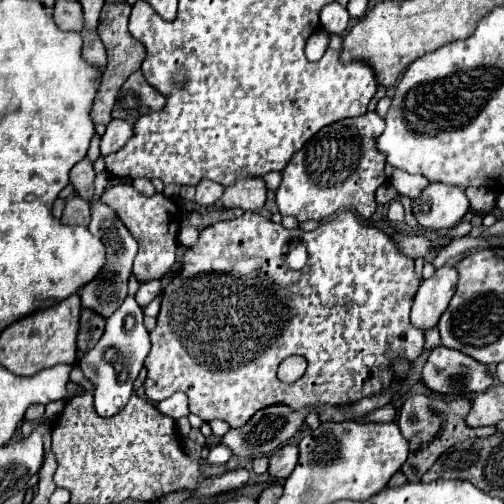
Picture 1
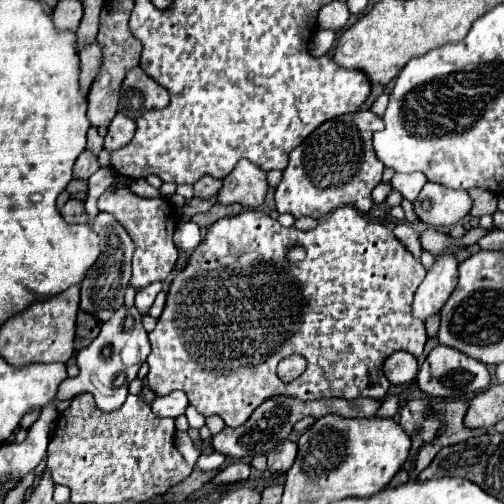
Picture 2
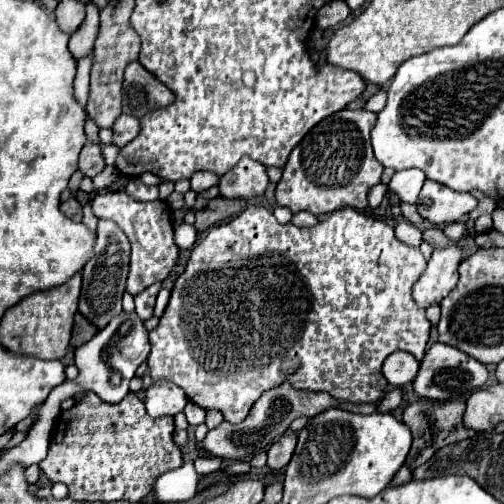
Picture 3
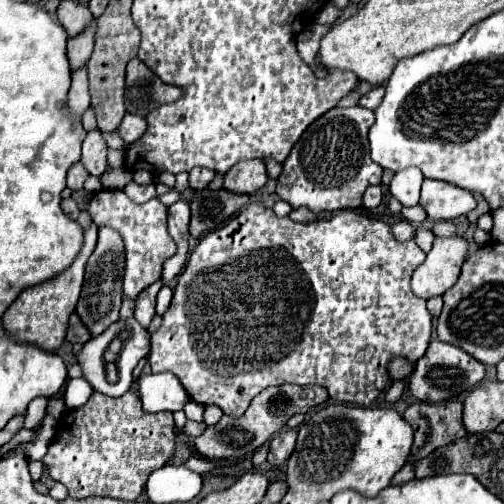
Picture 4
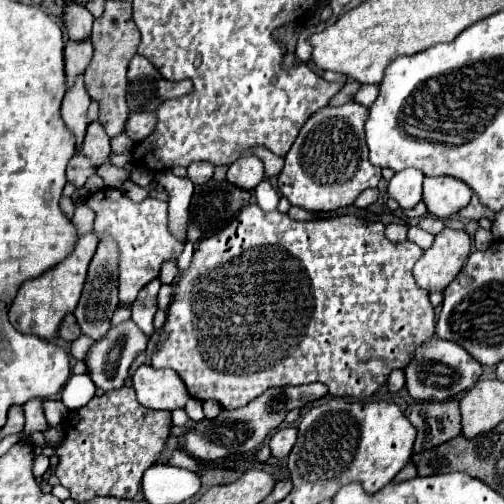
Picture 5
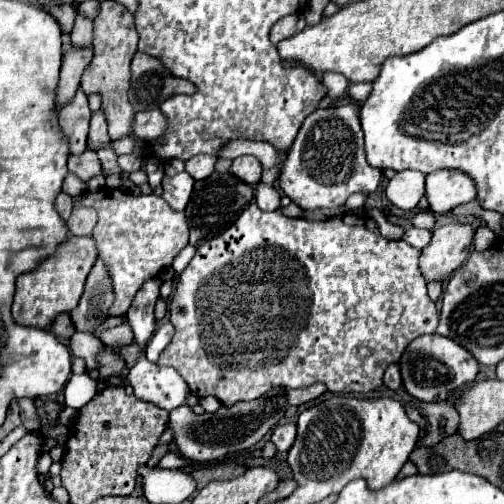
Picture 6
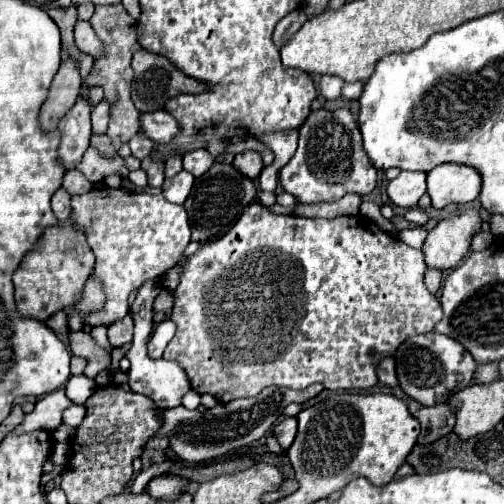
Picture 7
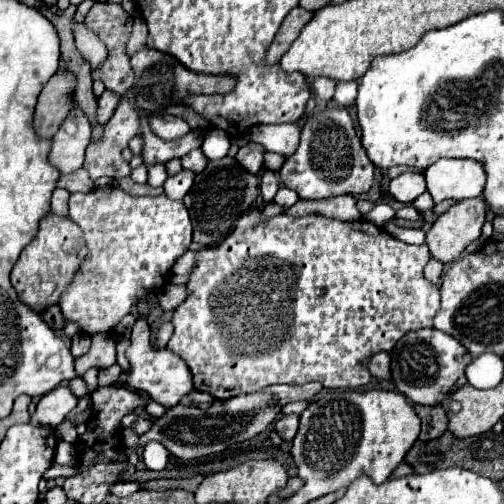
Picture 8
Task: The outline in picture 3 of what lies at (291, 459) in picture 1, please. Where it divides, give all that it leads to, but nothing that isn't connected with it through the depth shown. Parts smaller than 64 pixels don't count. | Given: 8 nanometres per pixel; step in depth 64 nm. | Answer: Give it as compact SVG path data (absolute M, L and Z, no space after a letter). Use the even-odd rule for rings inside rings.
M286 432L282 434L268 450L268 468L270 470L280 470L284 468L292 454L294 454L294 448L296 448L296 434L294 432Z

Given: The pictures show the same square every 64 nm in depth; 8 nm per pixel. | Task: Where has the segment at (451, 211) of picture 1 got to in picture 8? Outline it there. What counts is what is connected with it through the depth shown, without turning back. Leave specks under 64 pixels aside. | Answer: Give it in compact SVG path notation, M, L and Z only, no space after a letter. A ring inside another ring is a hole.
M440 158L424 172L434 202L480 196L486 184L484 166L472 158Z

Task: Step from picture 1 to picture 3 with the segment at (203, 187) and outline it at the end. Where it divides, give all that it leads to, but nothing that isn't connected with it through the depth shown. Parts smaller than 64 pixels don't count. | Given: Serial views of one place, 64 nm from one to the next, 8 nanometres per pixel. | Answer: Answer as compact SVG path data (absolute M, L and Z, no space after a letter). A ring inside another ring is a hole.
M200 170L200 172L194 172L192 178L190 178L190 184L192 184L192 190L194 192L204 192L208 190L210 186L218 184L218 176L212 174L212 172L206 172L206 170Z

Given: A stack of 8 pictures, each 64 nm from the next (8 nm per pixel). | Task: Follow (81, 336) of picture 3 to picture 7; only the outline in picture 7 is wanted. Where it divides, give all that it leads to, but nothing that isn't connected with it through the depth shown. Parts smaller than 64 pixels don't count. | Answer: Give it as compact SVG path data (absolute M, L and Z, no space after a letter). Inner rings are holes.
M58 310L46 320L46 326L52 328L56 334L68 334L68 316L62 310Z

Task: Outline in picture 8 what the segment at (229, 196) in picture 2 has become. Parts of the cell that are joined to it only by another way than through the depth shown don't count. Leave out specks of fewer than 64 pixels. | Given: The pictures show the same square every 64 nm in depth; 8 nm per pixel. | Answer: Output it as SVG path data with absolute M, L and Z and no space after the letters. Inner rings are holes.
M248 142L246 146L242 146L236 154L236 160L248 168L248 172L252 174L258 174L260 168L262 168L262 162L264 162L264 146L262 144L256 144L256 142Z

